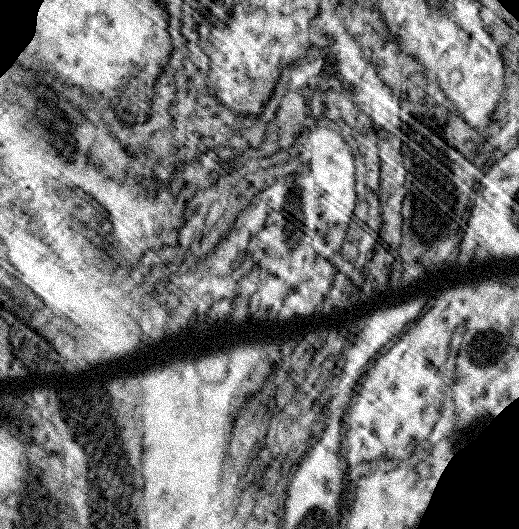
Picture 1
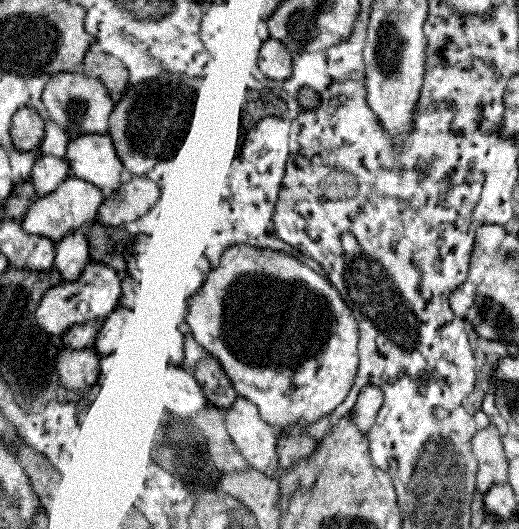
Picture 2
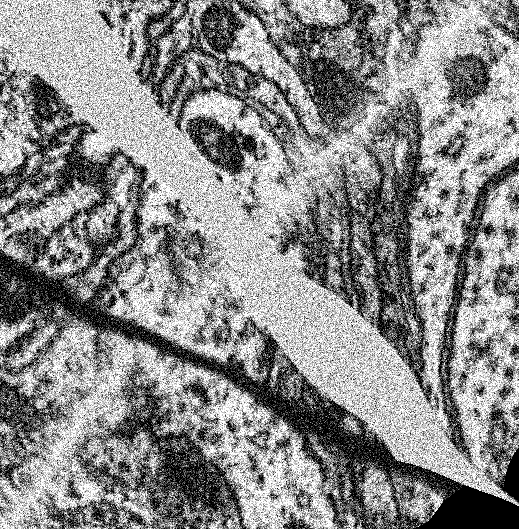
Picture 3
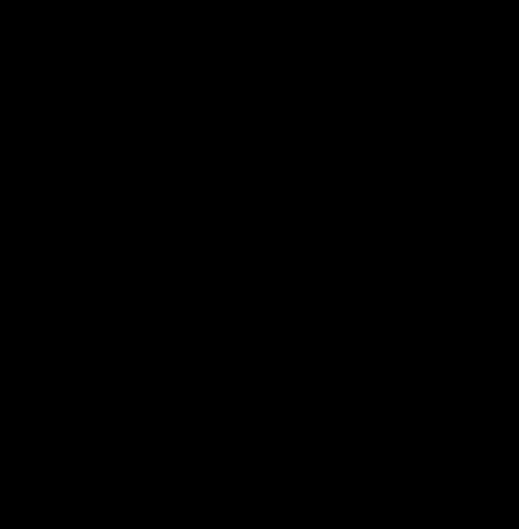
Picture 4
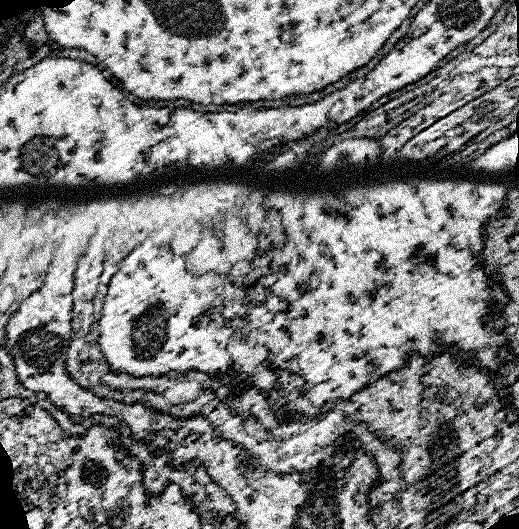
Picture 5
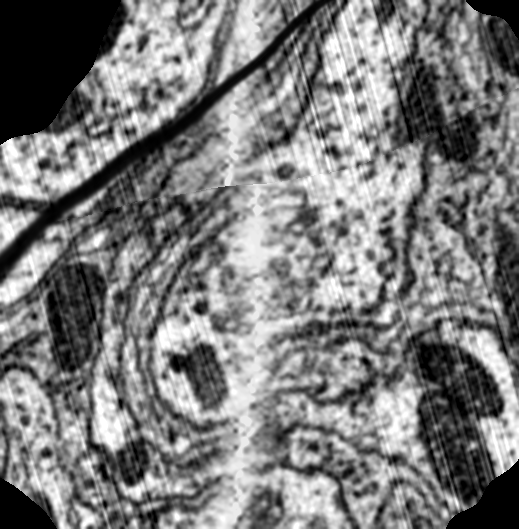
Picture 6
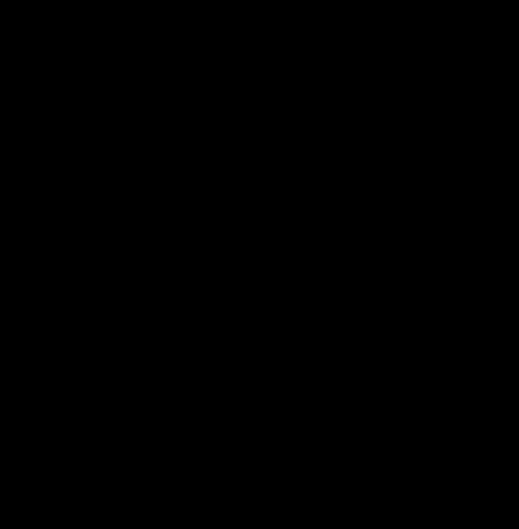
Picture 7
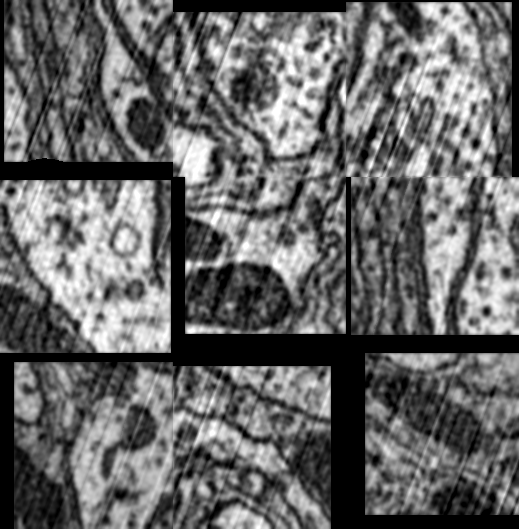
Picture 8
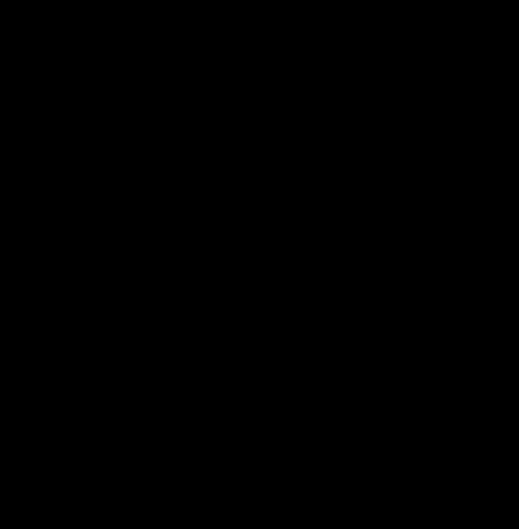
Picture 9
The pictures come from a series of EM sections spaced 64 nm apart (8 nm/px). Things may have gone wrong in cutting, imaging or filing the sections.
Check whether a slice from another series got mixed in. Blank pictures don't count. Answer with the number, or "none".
2

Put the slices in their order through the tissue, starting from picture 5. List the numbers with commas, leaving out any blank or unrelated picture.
5, 3, 6, 8, 1

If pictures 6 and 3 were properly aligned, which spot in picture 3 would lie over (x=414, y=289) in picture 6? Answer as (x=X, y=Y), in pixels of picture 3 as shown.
(x=102, y=337)

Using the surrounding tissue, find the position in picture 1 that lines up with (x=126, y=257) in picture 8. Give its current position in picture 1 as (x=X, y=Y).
(x=203, y=383)

